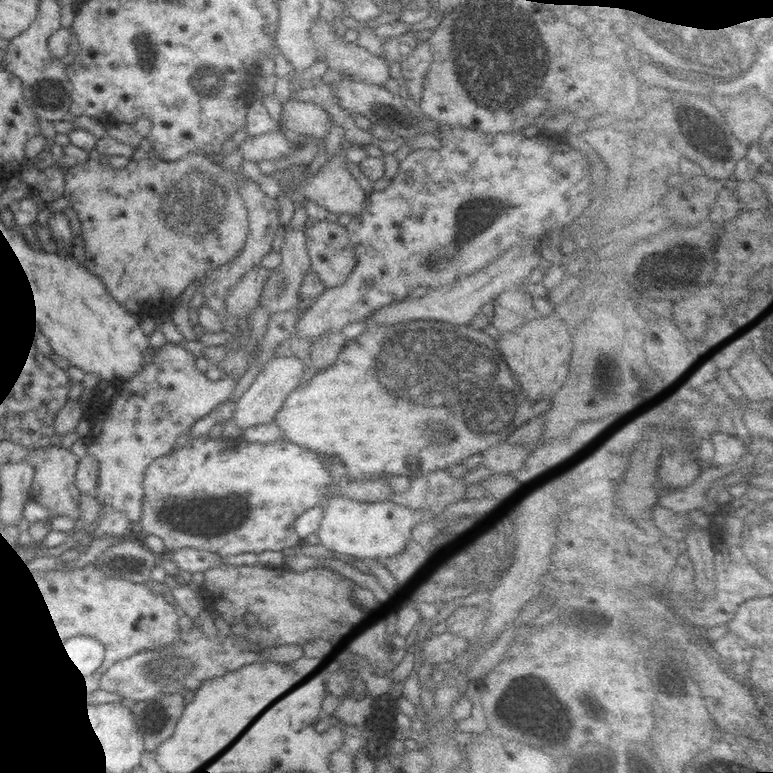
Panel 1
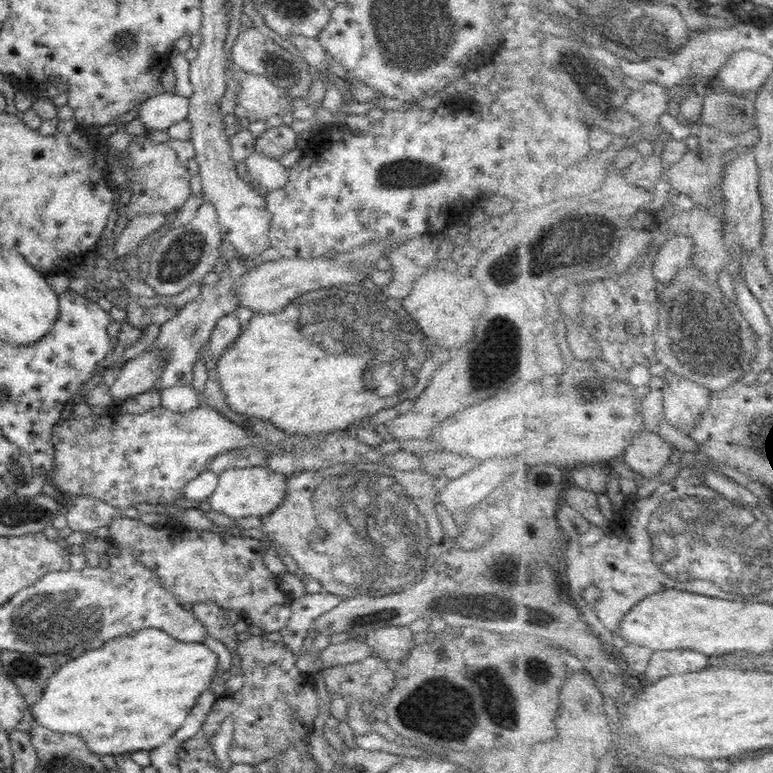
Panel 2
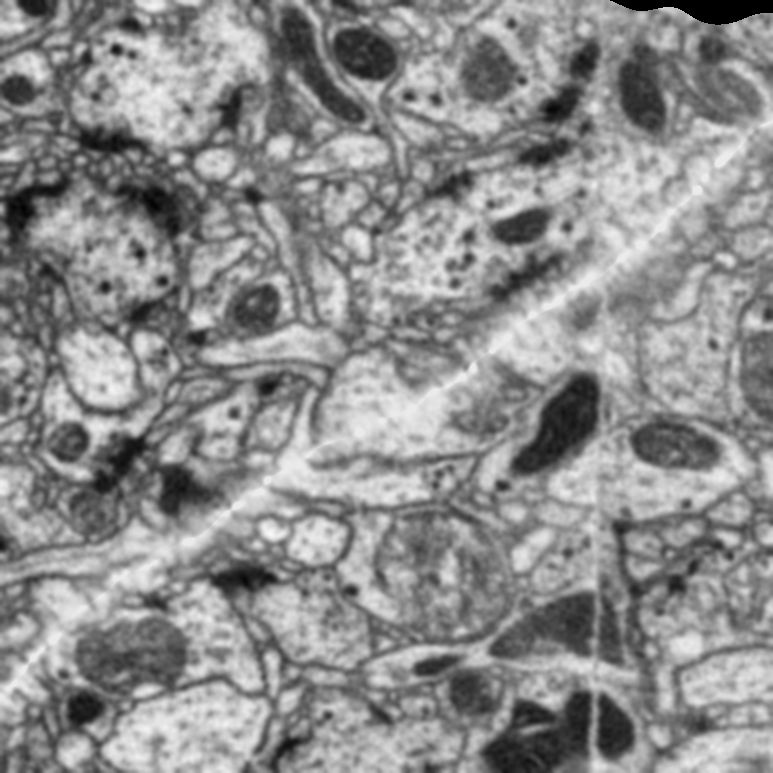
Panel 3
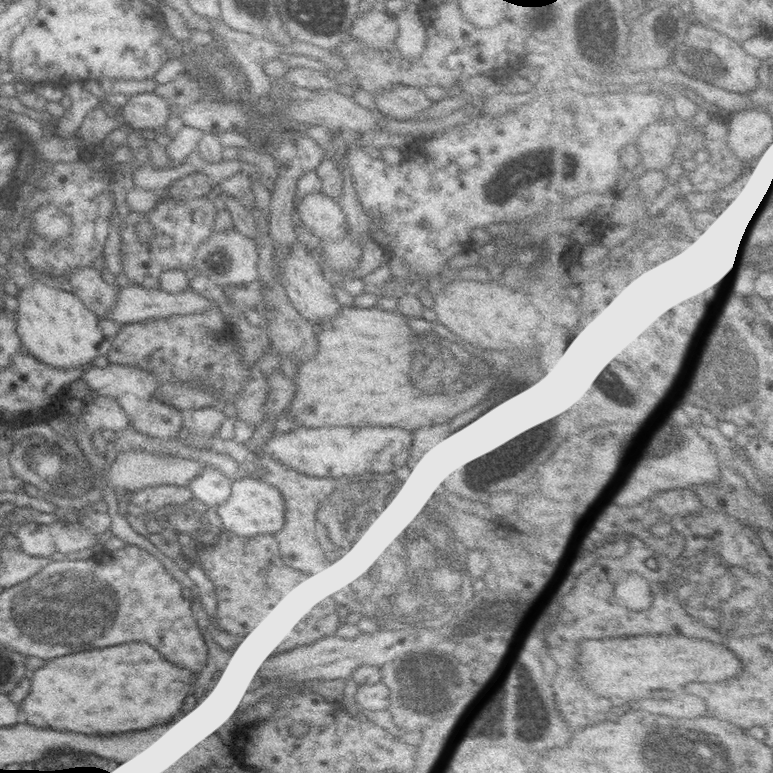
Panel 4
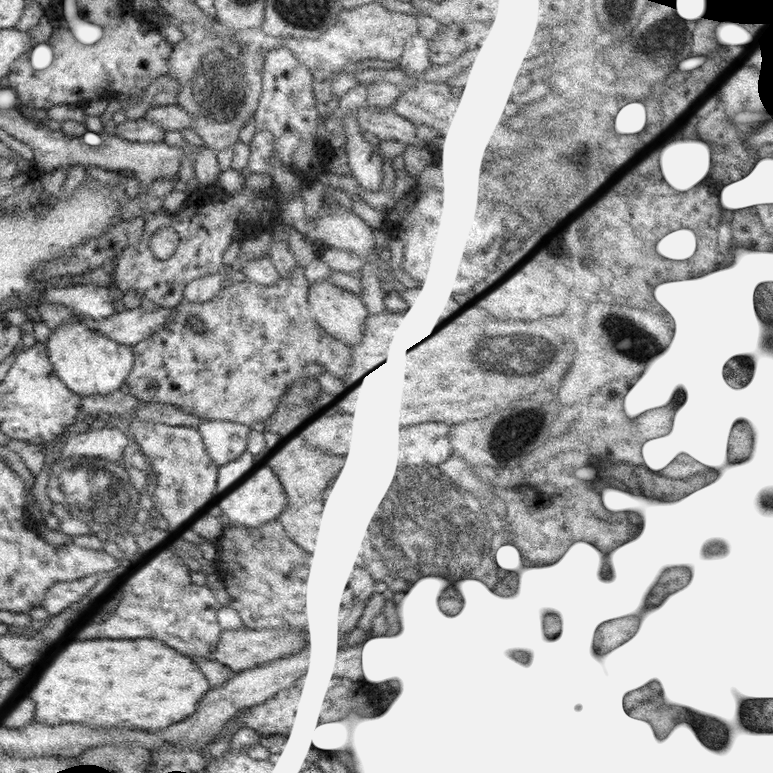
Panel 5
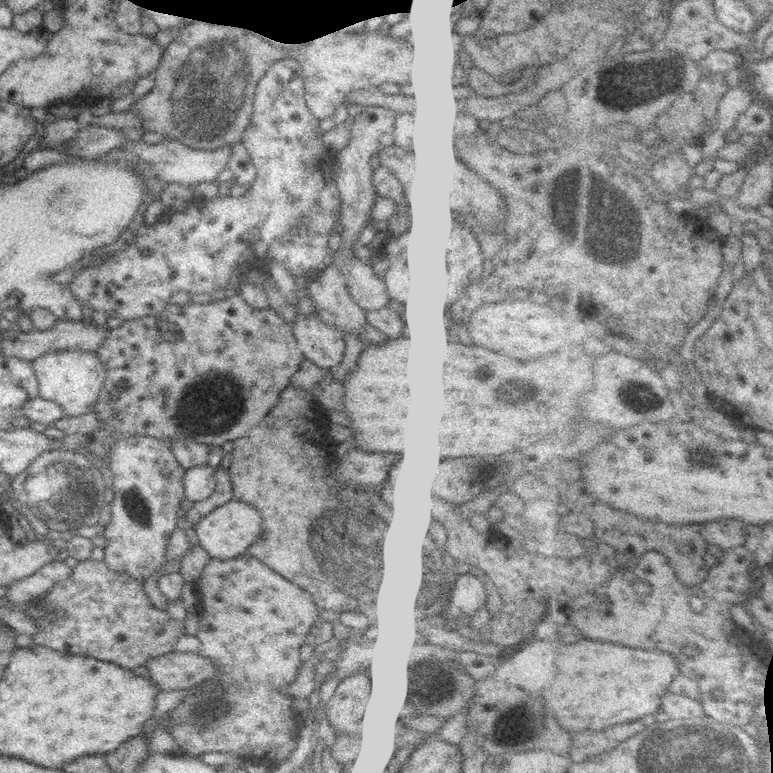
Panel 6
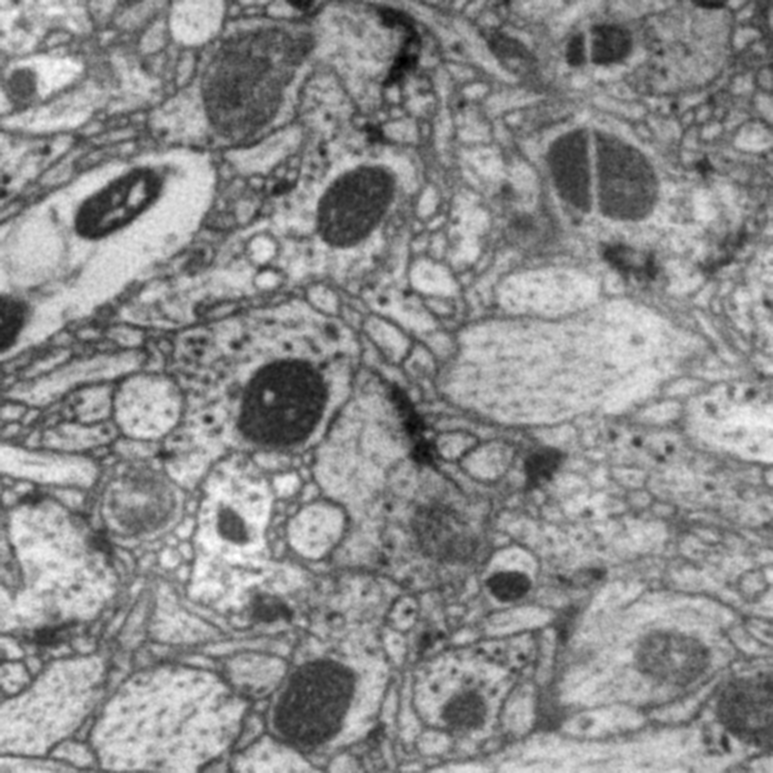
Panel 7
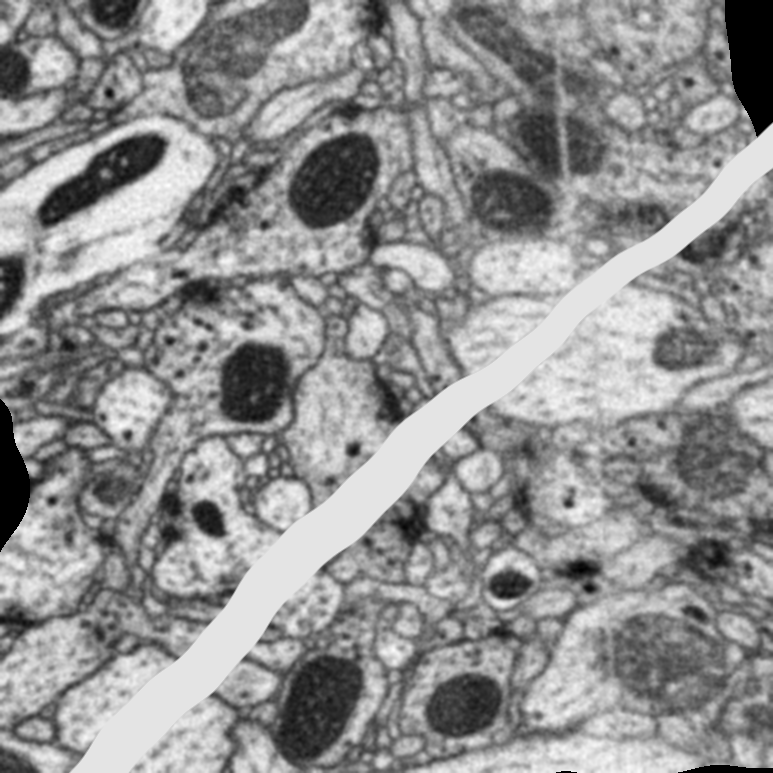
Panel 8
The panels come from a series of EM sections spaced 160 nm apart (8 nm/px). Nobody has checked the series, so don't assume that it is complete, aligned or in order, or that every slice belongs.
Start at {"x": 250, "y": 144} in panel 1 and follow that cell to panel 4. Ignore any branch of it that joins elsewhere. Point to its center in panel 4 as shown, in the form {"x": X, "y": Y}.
{"x": 148, "y": 111}

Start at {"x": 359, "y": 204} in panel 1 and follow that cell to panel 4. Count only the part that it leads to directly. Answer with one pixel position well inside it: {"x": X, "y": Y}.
{"x": 322, "y": 216}

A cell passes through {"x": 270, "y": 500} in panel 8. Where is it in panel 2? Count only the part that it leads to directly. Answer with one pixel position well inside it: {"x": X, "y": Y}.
{"x": 246, "y": 492}

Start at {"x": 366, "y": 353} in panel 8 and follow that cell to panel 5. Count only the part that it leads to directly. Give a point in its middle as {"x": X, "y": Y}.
{"x": 342, "y": 313}

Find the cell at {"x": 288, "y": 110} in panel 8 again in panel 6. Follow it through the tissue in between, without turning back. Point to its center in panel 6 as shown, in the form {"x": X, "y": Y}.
{"x": 173, "y": 163}

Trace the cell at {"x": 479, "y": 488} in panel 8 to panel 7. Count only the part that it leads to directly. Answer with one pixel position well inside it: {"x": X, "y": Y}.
{"x": 491, "y": 459}

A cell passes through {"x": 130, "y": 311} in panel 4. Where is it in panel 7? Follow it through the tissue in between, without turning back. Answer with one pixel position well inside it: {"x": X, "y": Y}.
{"x": 42, "y": 392}

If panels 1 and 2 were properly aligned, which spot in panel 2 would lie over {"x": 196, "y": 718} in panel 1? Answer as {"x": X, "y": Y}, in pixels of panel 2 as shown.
{"x": 83, "y": 672}

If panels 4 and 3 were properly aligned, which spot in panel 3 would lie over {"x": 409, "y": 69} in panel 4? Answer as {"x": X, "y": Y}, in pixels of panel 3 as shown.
{"x": 451, "y": 112}

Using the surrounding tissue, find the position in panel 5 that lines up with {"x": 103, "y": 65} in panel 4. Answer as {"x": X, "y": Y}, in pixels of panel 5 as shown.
{"x": 117, "y": 84}

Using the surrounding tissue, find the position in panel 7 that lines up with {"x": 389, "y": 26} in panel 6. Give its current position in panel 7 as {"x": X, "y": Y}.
{"x": 418, "y": 5}

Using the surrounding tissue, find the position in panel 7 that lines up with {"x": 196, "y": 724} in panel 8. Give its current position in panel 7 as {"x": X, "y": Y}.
{"x": 191, "y": 718}

